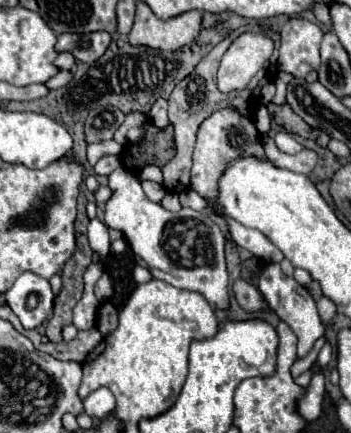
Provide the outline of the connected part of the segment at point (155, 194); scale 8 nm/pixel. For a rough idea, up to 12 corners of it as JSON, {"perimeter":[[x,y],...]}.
{"perimeter":[[143,180],[145,196],[153,202],[161,202],[167,194],[161,184]]}

